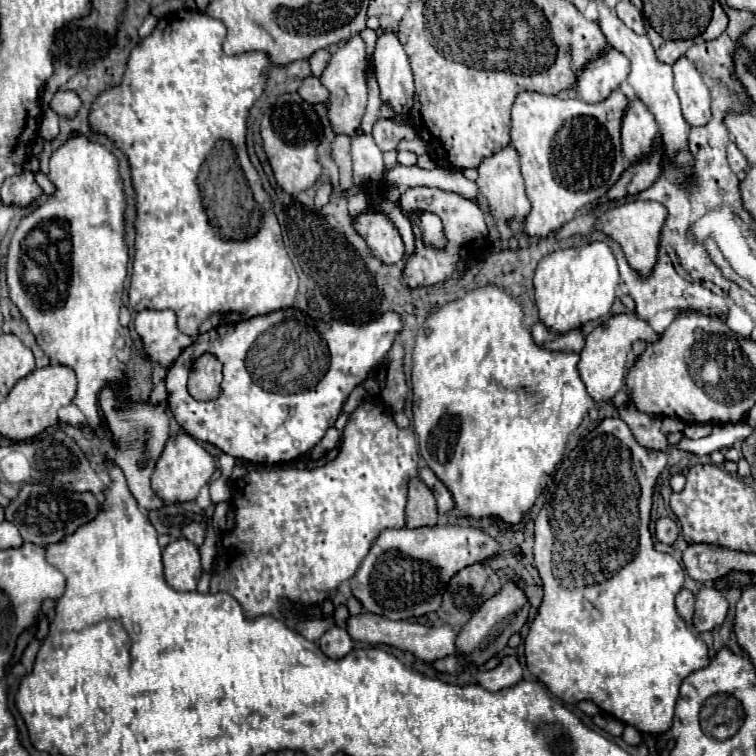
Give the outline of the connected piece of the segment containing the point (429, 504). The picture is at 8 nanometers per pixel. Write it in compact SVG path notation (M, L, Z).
M416 476L408 482L408 506L406 506L406 526L420 528L420 526L434 526L438 520L436 514L436 500L432 490Z

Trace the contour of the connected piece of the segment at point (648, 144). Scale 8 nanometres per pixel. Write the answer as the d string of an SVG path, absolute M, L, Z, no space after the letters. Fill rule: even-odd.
M630 98L622 118L622 152L630 162L646 156L658 138L658 124L640 98Z

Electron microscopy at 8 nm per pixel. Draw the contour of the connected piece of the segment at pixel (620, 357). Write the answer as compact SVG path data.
M634 314L612 316L602 326L594 328L586 336L586 344L584 344L582 352L580 352L580 362L578 362L580 378L582 378L588 394L592 396L592 400L594 402L612 400L622 388L622 380L624 380L624 374L626 374L626 366L628 366L628 352L630 352L632 344L636 340L654 342L656 338L660 338L660 334L654 332L644 320L640 320Z

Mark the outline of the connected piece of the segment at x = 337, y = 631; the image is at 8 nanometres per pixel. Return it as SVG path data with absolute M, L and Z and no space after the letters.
M330 626L326 634L318 640L318 646L328 658L342 658L352 650L352 638L344 628Z

